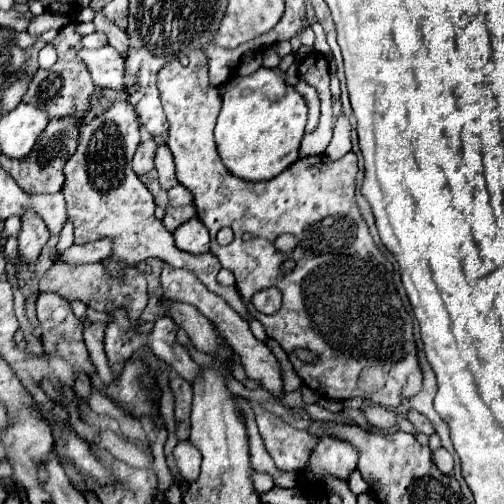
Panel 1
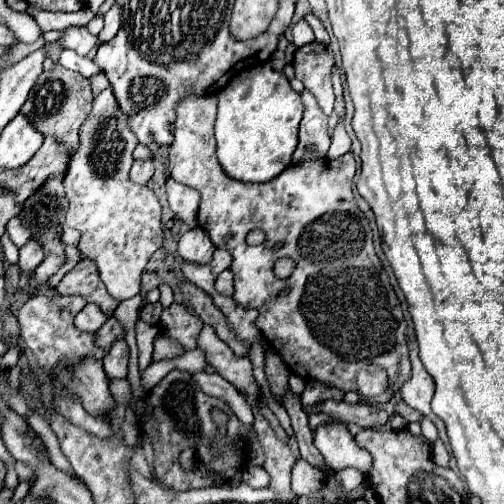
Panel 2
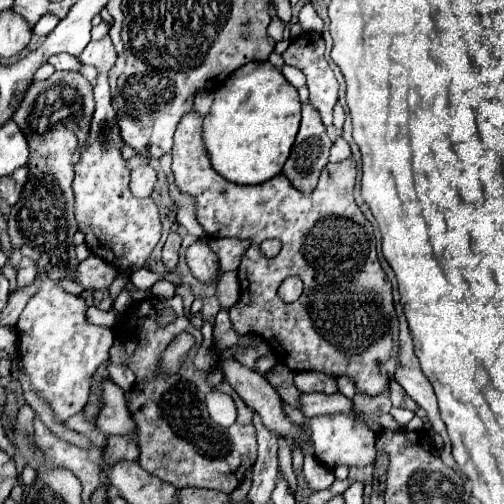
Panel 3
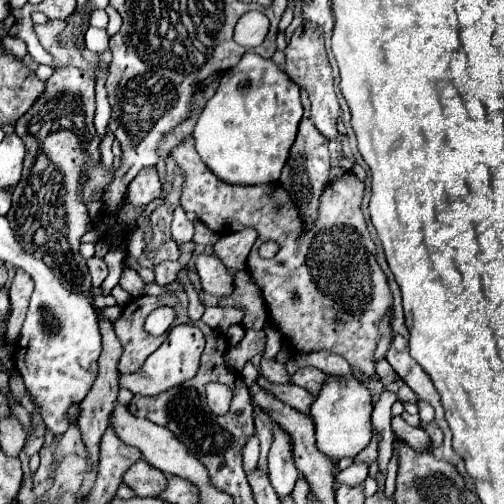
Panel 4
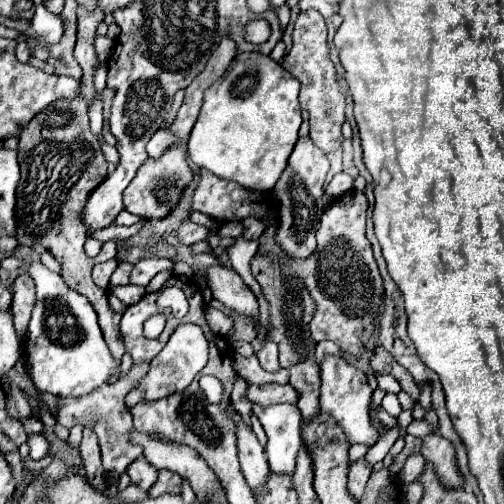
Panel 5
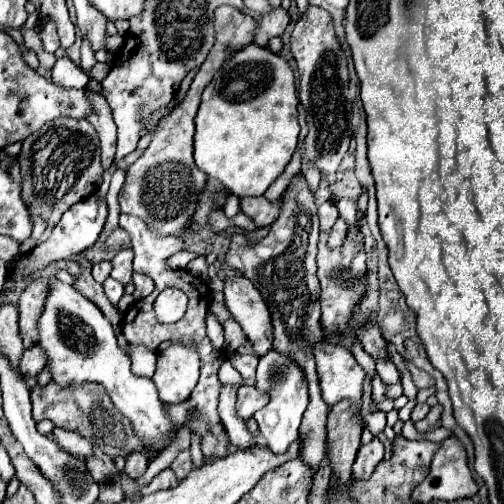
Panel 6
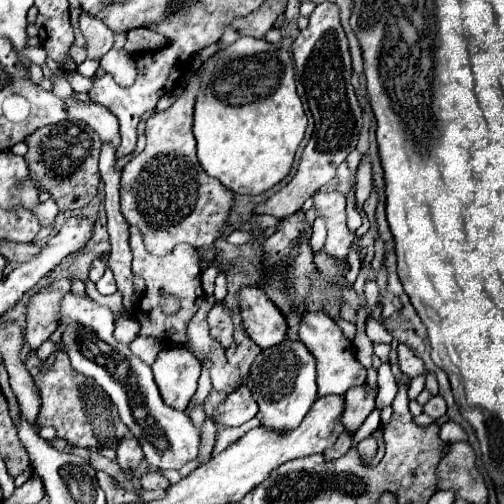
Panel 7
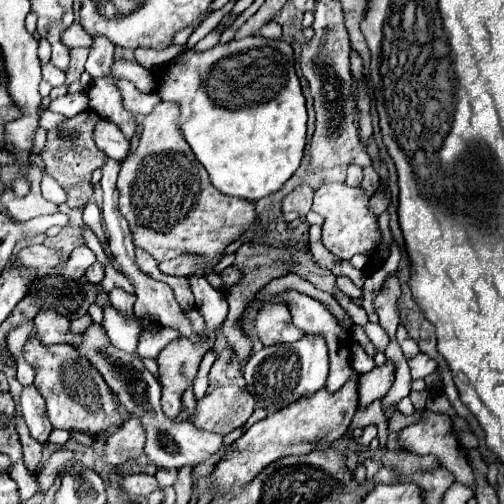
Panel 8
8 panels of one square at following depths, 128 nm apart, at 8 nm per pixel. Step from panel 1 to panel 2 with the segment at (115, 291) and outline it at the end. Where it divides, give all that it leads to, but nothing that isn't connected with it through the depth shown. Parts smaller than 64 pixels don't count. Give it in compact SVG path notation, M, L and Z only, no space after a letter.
M80 260L56 286L56 290L62 296L82 296L88 302L96 304L106 316L112 316L112 312L118 308L118 300L112 298L100 280L96 266L92 260Z

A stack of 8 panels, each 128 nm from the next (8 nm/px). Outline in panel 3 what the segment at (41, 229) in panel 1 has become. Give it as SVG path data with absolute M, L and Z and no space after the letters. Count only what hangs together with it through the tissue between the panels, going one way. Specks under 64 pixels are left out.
M24 256L20 260L20 266L18 266L18 286L28 286L32 284L32 280L36 278L36 272L38 272L38 262Z

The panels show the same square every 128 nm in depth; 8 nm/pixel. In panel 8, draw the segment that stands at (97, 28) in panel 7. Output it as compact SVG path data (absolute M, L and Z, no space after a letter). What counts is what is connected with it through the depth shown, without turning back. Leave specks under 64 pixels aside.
M94 36L86 62L86 72L92 78L110 76L110 64L114 60L114 44L106 36Z

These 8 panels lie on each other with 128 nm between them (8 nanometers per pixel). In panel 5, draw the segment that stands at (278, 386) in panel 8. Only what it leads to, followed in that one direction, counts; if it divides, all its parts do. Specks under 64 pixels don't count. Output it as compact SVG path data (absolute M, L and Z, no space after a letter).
M292 404L276 406L252 406L264 432L268 436L266 458L270 472L292 476L296 470L296 458L300 450L300 410Z

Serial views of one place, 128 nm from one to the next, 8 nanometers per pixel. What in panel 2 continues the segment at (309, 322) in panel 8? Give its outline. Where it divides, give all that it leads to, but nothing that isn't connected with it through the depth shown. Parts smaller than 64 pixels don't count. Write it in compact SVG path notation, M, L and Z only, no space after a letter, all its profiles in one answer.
M340 422L318 426L314 432L314 444L324 456L324 462L328 466L336 466L336 472L352 466L366 474L372 464L370 452L360 448L348 428Z

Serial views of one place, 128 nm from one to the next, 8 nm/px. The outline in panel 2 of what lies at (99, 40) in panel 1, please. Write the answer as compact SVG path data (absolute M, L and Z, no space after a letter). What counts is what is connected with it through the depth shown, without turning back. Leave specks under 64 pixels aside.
M72 26L72 28L66 28L66 32L62 34L60 42L64 48L68 50L76 50L80 56L86 56L98 42L98 38L92 36L86 26Z

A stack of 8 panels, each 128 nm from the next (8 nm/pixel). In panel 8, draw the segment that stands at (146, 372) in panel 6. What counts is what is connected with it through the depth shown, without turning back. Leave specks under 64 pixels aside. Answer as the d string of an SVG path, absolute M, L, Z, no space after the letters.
M160 326L158 330L144 330L140 334L140 342L138 342L138 348L136 348L136 354L140 358L156 358L158 352L170 344L172 340L178 338L178 332L172 330L172 328L164 328Z

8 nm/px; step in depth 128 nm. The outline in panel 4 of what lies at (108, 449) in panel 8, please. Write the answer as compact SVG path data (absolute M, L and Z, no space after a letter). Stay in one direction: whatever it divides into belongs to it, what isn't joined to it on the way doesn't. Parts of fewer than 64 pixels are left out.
M138 460L138 464L132 464L124 472L122 482L130 486L140 498L156 498L166 488L164 472L152 468L150 464L146 464L146 460Z

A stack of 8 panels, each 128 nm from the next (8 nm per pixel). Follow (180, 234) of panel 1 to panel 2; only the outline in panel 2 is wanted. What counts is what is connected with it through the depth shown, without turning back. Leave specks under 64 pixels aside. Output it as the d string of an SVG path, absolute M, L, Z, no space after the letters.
M200 226L190 228L178 240L178 254L188 262L206 264L212 258L212 252L214 246L210 242L210 236Z

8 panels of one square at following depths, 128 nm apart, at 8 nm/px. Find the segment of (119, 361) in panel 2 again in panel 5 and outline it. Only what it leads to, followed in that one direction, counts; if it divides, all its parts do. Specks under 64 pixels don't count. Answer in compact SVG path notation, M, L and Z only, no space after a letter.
M180 324L168 338L168 344L162 348L162 352L156 358L152 358L150 370L138 382L138 388L144 392L146 400L158 400L174 392L182 392L194 380L194 376L206 366L206 360L208 360L208 342L200 326Z

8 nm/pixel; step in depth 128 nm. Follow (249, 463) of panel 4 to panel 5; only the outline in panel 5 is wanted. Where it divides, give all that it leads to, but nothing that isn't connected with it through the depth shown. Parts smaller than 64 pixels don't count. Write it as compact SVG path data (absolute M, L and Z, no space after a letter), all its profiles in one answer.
M237 376L231 394L231 404L236 410L238 410L242 419L248 425L250 425L250 417L253 415L253 413L252 403L245 396L247 387L248 384L246 383L246 381L241 377Z

